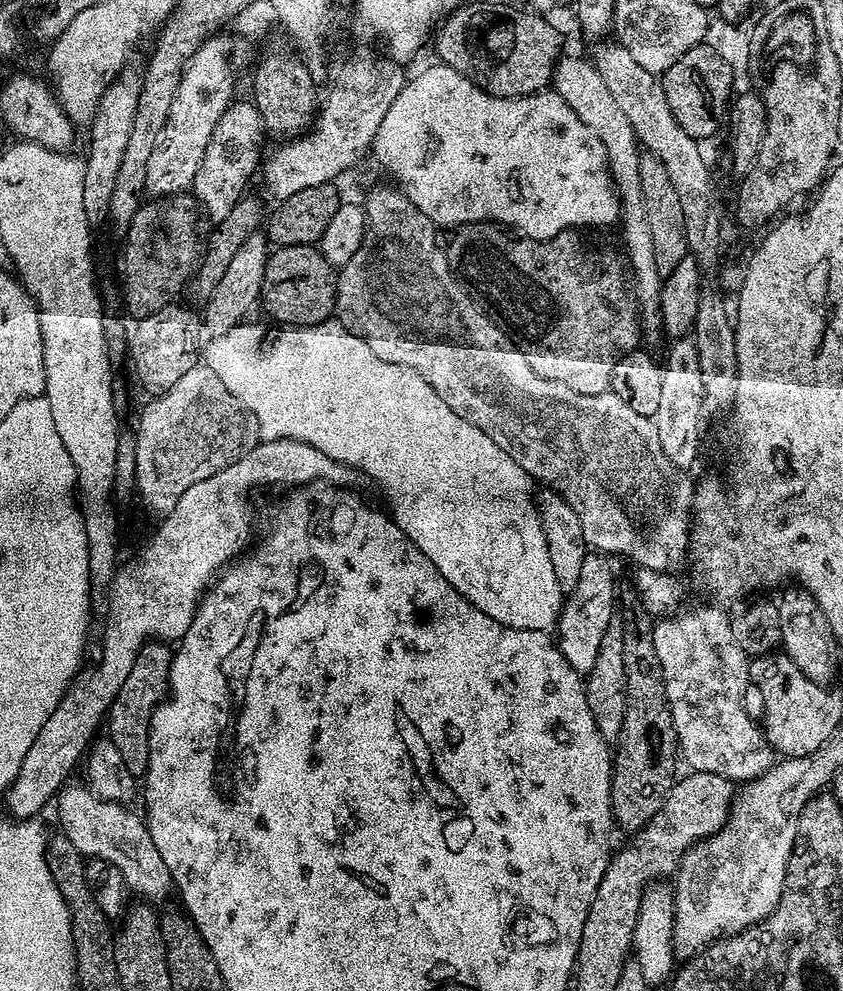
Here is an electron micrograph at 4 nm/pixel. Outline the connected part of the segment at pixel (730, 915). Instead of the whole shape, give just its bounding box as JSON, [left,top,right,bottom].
[672,762,817,962]

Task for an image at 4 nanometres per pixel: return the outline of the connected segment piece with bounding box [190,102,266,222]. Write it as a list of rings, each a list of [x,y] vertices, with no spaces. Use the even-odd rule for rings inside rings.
[[[233,102],[228,105],[224,117],[220,120],[219,127],[208,144],[206,154],[202,158],[202,166],[198,166],[198,172],[194,174],[190,189],[191,195],[202,209],[203,215],[205,212],[210,219],[216,220],[215,222],[223,222],[228,216],[229,210],[236,205],[237,200],[241,199],[242,193],[245,191],[243,188],[248,184],[248,178],[255,168],[262,164],[262,158],[260,162],[260,143],[264,138],[266,139],[266,129],[255,103],[239,104],[239,102]]]

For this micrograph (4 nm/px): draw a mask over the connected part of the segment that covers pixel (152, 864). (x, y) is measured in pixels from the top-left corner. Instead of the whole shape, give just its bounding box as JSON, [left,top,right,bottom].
[58,783,174,902]

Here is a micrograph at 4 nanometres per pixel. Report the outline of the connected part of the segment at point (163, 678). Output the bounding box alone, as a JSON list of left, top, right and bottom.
[106,642,173,778]

